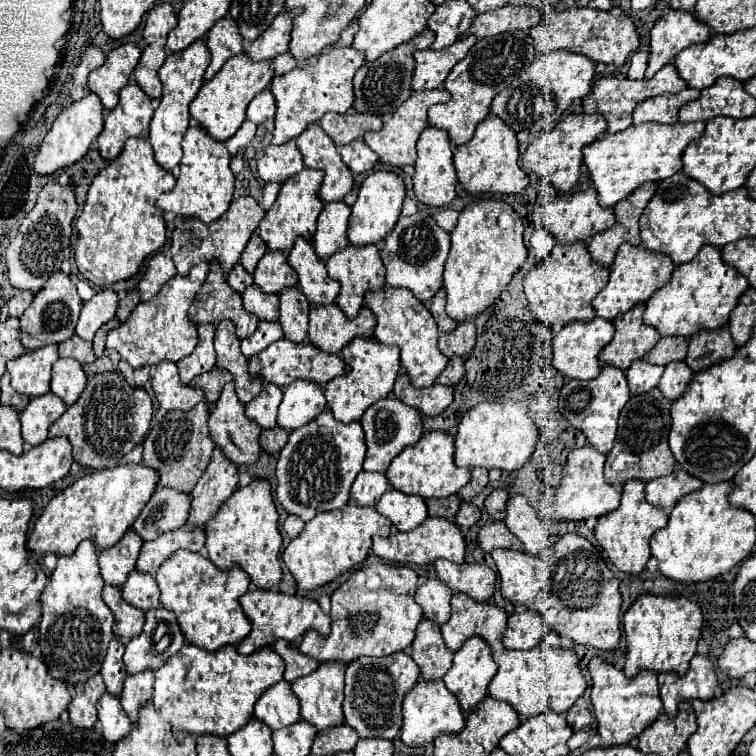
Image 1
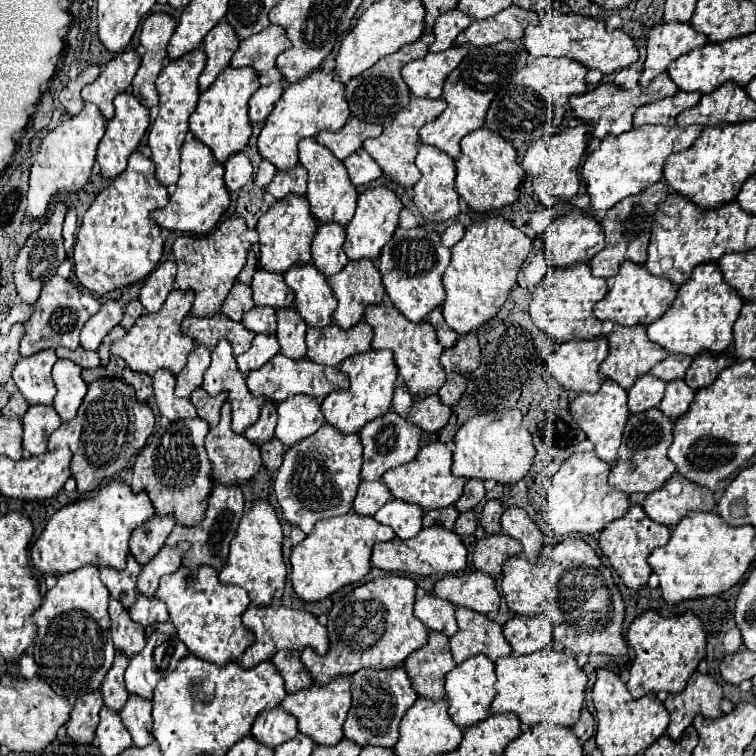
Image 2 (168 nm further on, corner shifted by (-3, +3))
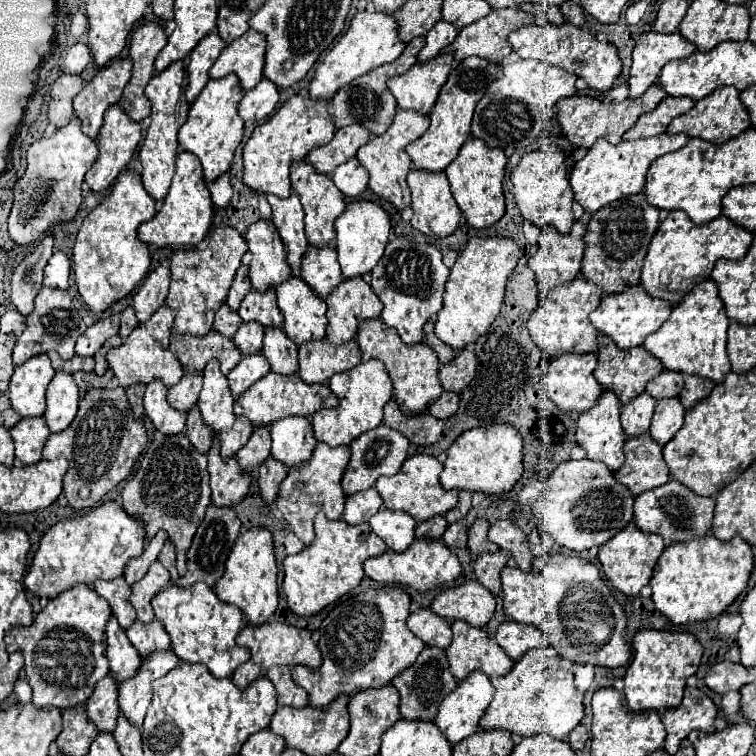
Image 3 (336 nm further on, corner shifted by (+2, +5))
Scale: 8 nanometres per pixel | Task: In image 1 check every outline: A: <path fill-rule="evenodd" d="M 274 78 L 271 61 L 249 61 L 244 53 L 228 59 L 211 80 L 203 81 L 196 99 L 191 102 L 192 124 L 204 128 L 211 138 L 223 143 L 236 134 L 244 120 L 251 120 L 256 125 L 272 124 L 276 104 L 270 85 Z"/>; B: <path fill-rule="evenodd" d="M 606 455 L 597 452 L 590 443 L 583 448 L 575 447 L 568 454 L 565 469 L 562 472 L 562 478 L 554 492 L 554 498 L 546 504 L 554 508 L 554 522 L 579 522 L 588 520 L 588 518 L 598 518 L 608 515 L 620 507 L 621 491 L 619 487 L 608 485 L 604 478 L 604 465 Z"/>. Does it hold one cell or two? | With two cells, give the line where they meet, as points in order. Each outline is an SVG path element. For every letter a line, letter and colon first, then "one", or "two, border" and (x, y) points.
A: two, border (269, 88), (262, 89), (247, 104), (245, 112), (247, 118)
B: one

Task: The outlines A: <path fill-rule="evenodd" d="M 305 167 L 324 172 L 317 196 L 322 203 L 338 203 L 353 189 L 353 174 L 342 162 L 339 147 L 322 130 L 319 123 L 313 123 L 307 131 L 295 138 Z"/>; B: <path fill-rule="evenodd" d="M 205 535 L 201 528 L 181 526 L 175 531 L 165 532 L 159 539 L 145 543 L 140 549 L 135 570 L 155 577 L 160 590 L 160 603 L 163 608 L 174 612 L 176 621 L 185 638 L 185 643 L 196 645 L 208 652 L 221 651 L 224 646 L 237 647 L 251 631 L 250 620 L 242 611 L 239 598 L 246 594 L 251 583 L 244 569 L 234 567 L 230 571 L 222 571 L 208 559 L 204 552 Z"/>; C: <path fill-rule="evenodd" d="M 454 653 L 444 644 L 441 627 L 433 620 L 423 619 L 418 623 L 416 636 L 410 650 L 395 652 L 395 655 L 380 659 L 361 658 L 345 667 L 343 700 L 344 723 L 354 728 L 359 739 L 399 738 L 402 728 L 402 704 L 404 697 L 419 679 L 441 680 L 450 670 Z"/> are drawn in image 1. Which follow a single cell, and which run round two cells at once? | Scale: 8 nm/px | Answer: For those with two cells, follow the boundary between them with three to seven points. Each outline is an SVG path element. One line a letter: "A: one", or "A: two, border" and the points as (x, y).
A: one
B: two, border (201, 553), (181, 548), (170, 555), (159, 566), (154, 574), (155, 576)
C: two, border (408, 651), (411, 659), (419, 669), (420, 678)

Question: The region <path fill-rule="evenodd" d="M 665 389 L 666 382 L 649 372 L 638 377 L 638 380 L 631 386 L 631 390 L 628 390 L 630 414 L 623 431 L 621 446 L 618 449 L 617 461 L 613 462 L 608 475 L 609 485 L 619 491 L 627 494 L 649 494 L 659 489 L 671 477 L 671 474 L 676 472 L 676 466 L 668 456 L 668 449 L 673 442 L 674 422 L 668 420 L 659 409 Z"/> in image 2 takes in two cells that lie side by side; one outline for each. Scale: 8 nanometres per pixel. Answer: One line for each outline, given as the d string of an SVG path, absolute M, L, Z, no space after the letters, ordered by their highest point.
M651 372L638 377L631 390L628 390L628 409L630 414L646 412L659 406L666 389L666 382Z
M659 406L646 409L646 412L629 414L617 461L613 462L608 475L609 485L627 494L649 494L659 489L676 472L676 466L668 456L668 449L673 442L673 425L674 422L664 416Z

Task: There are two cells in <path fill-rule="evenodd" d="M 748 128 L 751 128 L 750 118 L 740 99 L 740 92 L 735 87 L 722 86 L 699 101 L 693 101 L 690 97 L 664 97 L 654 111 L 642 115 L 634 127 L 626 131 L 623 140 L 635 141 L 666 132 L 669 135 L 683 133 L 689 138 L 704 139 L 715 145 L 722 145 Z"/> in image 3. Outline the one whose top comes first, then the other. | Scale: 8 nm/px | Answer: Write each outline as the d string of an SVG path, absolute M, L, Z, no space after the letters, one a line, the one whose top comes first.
M722 86L707 97L695 101L691 111L672 120L665 132L669 135L683 133L689 138L704 139L715 145L722 145L729 139L736 138L748 128L751 128L750 118L740 99L740 92L735 87Z
M666 96L660 100L654 111L642 115L634 127L626 131L624 141L635 141L641 138L660 135L667 131L669 124L679 115L685 115L694 107L695 101L690 97Z

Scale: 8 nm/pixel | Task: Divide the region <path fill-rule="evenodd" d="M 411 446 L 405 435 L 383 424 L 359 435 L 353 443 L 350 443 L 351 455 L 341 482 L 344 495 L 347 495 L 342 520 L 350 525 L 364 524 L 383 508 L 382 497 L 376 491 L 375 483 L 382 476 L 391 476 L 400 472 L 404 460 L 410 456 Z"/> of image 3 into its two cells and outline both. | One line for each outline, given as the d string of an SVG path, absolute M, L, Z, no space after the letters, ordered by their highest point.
M383 424L359 435L349 446L351 455L341 482L344 495L350 496L358 494L359 491L370 490L375 486L378 478L400 472L404 460L410 456L411 446L405 435Z
M372 486L370 490L346 496L342 520L350 525L364 524L369 522L380 511L380 508L383 508L382 497L375 486Z

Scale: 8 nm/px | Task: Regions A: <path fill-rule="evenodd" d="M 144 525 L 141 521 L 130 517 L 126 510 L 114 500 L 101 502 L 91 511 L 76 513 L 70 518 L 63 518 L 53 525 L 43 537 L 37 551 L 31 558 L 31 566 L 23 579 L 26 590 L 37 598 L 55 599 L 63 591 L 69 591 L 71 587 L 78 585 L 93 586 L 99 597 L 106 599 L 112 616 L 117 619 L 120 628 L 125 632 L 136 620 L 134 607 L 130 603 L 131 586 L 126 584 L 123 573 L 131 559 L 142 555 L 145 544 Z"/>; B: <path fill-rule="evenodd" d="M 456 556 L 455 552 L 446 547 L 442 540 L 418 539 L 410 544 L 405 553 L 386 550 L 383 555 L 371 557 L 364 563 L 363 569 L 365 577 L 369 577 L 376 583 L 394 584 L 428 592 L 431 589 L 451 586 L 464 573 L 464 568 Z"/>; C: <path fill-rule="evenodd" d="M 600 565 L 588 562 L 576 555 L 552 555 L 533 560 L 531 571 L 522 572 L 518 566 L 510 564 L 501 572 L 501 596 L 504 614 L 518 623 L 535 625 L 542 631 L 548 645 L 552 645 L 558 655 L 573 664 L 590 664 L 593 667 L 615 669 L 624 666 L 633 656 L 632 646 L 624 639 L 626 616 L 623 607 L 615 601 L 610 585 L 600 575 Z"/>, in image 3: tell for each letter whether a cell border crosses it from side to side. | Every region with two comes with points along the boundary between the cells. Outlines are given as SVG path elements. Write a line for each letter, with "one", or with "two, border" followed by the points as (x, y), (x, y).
A: two, border (122, 576), (110, 579), (98, 578), (93, 585)
B: one
C: one

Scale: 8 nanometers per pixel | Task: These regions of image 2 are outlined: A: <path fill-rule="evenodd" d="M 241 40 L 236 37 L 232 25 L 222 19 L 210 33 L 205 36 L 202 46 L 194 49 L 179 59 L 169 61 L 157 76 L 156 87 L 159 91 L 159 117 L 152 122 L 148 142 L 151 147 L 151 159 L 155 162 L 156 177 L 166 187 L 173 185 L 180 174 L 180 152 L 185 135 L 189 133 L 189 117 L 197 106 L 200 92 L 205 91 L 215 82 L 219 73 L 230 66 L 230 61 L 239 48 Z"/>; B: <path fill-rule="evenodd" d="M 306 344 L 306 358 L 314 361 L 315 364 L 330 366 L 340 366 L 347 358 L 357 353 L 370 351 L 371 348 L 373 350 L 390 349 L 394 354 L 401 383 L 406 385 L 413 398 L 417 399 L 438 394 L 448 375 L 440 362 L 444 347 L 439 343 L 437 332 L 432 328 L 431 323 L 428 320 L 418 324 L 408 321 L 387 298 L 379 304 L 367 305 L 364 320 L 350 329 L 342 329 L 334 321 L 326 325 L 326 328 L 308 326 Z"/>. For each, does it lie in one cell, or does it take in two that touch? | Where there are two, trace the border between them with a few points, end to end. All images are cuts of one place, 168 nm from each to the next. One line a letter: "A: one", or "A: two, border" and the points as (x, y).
A: two, border (201, 47), (206, 55), (206, 63), (197, 80), (200, 91)
B: two, border (363, 320), (373, 331), (370, 340), (372, 347)

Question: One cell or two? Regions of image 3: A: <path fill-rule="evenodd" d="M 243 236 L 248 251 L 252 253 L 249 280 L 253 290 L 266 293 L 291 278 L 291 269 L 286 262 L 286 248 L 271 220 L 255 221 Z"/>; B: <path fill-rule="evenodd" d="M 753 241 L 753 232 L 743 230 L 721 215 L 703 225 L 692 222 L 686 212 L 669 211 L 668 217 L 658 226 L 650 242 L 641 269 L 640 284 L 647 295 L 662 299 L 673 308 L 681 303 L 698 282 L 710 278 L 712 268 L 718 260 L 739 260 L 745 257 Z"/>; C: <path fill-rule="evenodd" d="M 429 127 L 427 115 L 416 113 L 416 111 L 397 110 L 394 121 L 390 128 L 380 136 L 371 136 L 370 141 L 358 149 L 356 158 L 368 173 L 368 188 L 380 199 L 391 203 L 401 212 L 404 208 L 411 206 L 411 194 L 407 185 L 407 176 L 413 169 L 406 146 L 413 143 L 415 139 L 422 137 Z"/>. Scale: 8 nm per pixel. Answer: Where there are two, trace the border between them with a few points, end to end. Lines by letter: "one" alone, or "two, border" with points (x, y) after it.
A: one
B: one
C: one

